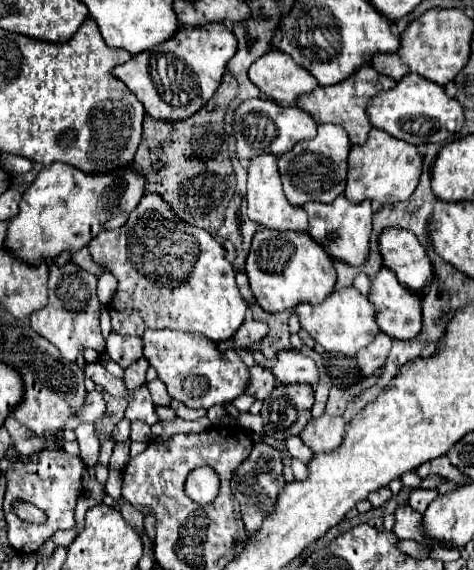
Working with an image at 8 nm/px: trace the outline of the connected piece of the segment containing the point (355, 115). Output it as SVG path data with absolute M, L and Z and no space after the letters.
M363 64L355 74L351 74L347 80L335 84L335 86L317 86L313 92L309 94L301 94L297 98L297 106L305 112L309 112L313 116L313 120L317 124L339 124L345 128L345 132L349 134L349 140L351 144L363 144L367 140L367 134L371 130L371 124L367 122L367 114L365 114L365 106L367 102L383 92L383 90L389 90L393 88L397 82L393 78L387 78L379 72L375 72L369 64Z

